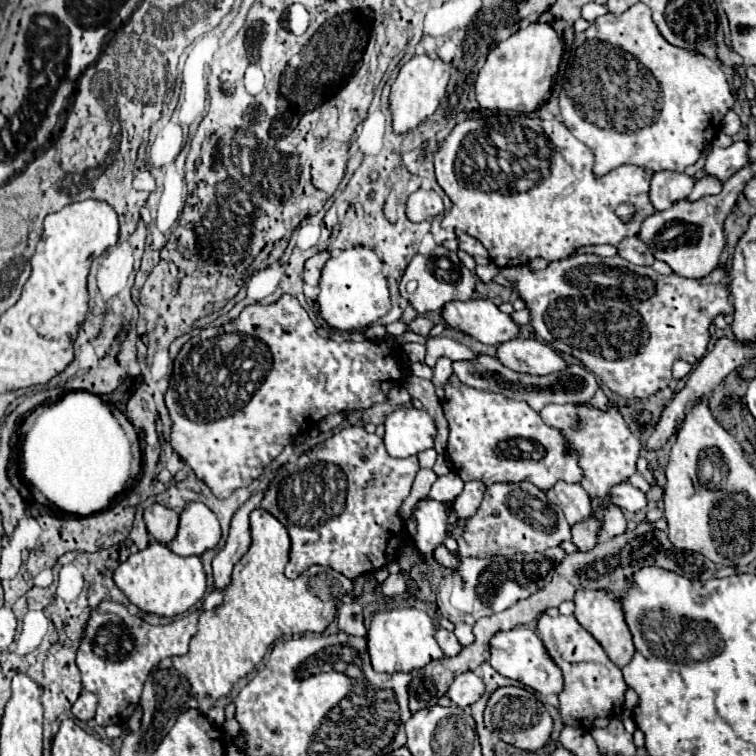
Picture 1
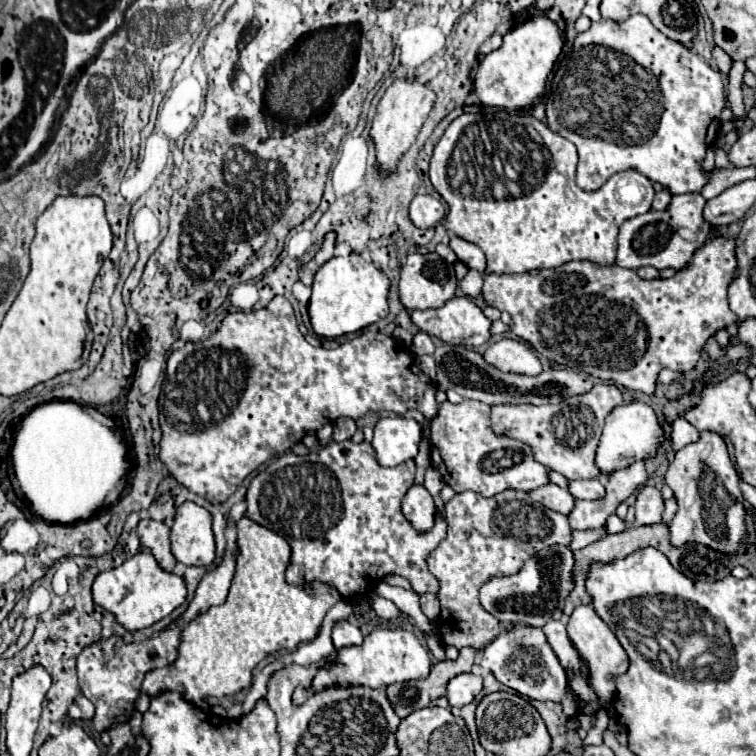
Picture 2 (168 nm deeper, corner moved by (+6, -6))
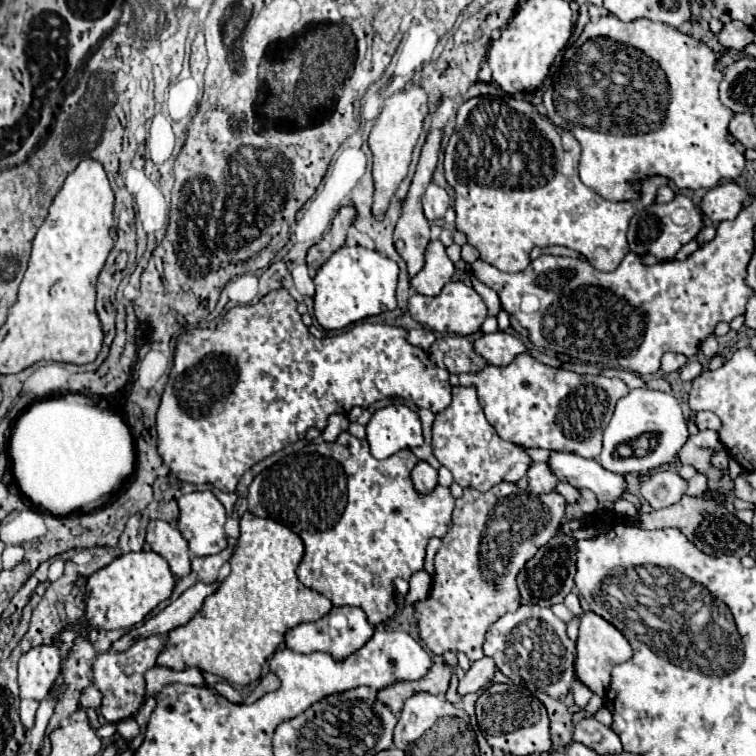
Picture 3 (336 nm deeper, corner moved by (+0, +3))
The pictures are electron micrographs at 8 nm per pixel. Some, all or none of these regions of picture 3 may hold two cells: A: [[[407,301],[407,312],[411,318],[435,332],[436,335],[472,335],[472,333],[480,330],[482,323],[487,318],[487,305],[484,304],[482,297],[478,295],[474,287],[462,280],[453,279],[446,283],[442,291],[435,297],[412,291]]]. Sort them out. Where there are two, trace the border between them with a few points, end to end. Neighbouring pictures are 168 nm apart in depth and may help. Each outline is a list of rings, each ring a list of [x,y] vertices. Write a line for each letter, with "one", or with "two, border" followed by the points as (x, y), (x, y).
A: one

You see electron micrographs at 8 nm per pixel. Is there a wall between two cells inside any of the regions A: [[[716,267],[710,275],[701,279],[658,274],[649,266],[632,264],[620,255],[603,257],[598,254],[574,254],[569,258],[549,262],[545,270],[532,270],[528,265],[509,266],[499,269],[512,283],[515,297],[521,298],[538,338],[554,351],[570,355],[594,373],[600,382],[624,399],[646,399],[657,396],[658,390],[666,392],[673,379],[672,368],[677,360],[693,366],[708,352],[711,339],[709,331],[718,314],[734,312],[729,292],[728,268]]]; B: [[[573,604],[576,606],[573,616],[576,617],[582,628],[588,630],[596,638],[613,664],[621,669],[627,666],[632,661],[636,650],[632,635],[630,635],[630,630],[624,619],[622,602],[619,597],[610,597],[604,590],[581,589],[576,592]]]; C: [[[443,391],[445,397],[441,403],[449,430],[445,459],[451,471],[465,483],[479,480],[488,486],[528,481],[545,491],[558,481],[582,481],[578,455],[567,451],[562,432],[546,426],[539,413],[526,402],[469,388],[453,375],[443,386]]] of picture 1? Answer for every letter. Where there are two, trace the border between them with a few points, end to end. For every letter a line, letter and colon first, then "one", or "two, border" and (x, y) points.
A: one
B: one
C: one

